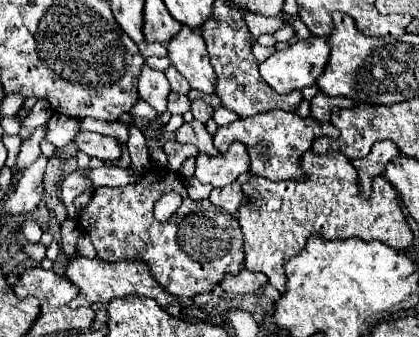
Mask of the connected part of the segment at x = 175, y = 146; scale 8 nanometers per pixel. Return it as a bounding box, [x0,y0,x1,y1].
[163,142,197,172]

